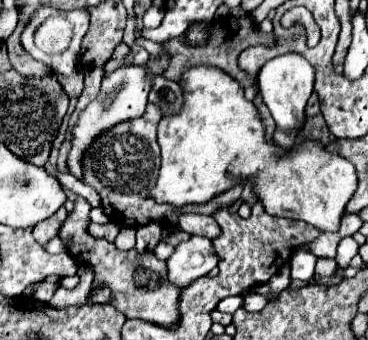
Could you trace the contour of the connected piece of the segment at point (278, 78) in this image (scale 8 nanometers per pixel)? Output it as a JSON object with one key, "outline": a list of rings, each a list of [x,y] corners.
{"outline":[[[284,53],[280,57],[266,61],[258,73],[258,85],[260,85],[260,95],[266,107],[270,109],[278,129],[292,129],[296,125],[302,125],[304,107],[314,87],[314,67],[302,55]]]}

